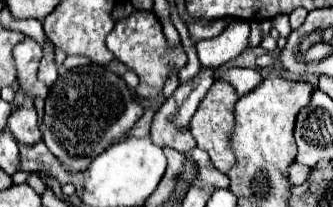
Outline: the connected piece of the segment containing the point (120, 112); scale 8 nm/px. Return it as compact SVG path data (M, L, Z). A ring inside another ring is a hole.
M86 65L64 71L50 87L46 97L42 141L68 167L70 173L88 169L88 165L114 141L124 137L142 117L144 107L130 93L126 81L100 65Z

